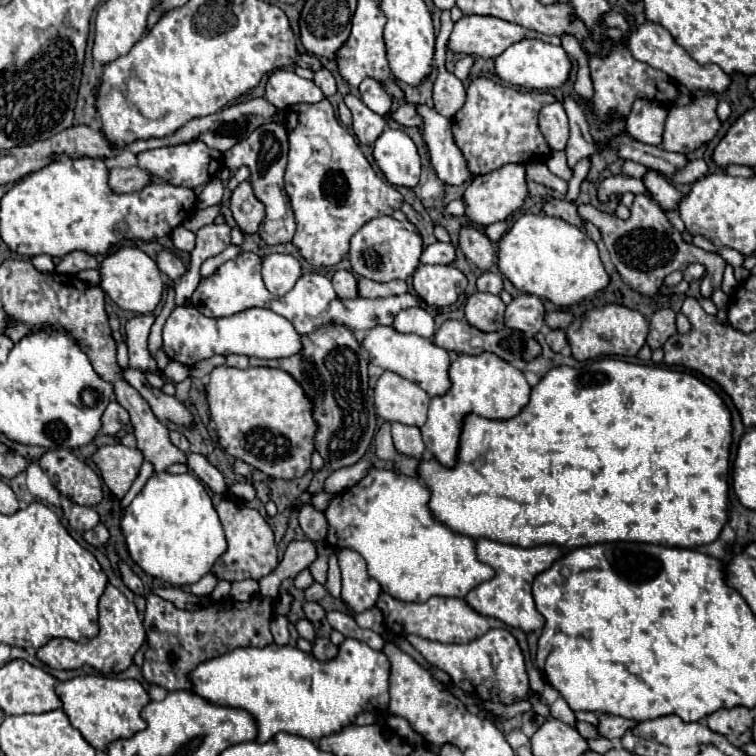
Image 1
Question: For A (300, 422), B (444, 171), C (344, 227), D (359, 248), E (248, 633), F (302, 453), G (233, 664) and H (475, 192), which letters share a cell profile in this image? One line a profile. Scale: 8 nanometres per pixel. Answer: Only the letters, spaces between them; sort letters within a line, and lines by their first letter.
A F
B
C
D
E
G
H

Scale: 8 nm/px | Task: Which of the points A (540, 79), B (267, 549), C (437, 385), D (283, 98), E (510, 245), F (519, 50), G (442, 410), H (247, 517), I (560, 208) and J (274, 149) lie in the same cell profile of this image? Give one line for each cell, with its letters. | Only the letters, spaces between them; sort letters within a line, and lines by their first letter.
A F
B H
C
D
E
G
I
J

